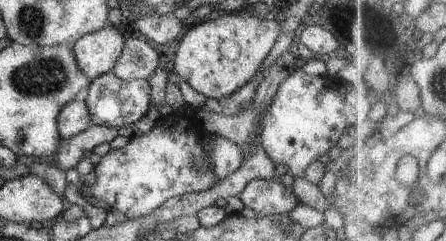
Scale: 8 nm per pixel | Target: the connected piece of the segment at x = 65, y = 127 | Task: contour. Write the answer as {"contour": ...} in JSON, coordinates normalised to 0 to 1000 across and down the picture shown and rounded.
{"contour":[[[182,382],[166,419],[139,444],[130,469],[130,552],[137,577],[157,577],[204,523],[202,477],[191,427],[193,382]]]}

